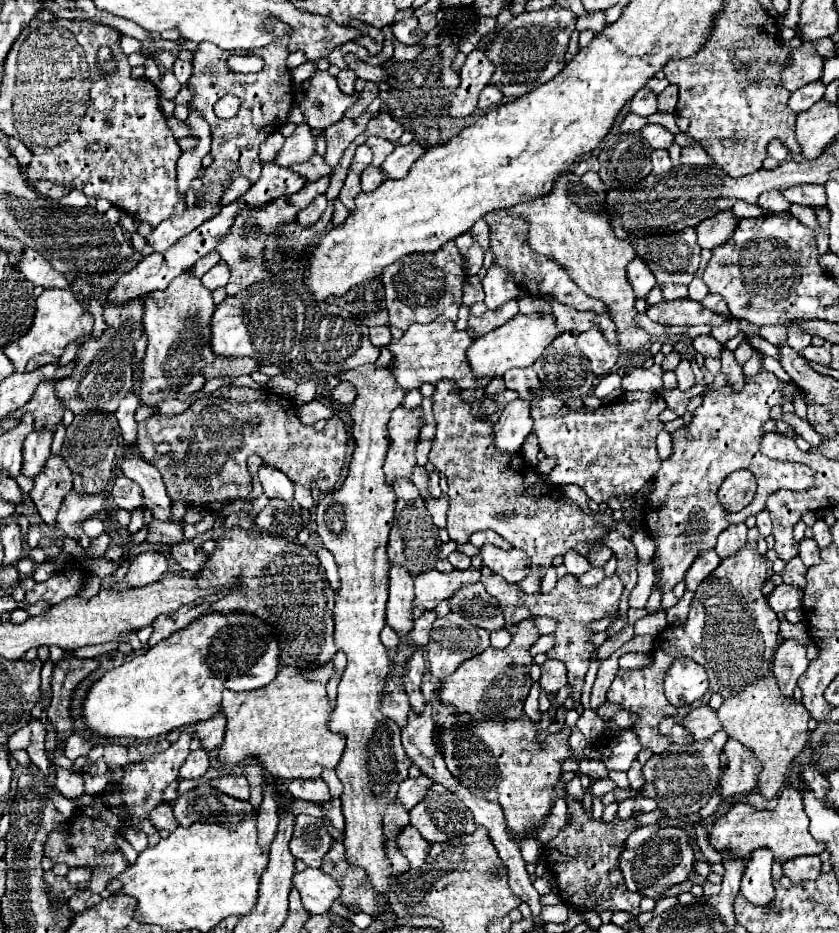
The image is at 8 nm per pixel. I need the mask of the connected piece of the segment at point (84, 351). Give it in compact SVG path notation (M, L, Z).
M144 298L128 300L122 304L114 304L110 300L102 302L104 306L104 322L108 322L108 330L102 338L96 338L94 334L86 334L84 338L78 338L78 354L74 358L76 370L60 382L56 382L56 394L64 400L66 408L70 408L74 414L90 410L90 408L102 408L116 412L118 402L124 398L128 390L132 390L132 358L134 358L134 344L144 334L142 326L142 314L144 314Z

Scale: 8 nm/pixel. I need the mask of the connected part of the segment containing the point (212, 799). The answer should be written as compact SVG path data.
M202 784L174 802L174 816L180 826L188 828L194 822L222 824L230 830L238 828L244 816L252 816L256 808L250 802L228 798L210 784Z

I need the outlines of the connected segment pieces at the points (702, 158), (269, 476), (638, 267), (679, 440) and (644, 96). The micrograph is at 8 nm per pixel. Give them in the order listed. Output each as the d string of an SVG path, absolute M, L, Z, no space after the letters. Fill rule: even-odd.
M692 146L692 148L682 148L682 154L680 154L680 162L682 164L690 164L690 166L710 166L710 160L706 150L702 146Z
M260 466L258 478L268 498L280 498L284 502L294 502L294 484L286 474L282 474L280 470L272 466Z
M634 258L630 264L628 264L628 282L630 286L634 288L634 294L636 298L646 298L646 294L654 288L656 280L652 278L652 272L648 270L648 266L640 260L640 258Z
M760 370L754 378L746 380L742 392L724 386L706 394L704 402L692 412L694 420L672 434L672 454L662 460L654 478L654 488L642 506L642 526L656 544L652 562L658 566L656 588L662 594L672 590L684 578L686 570L698 558L698 552L716 546L716 538L724 528L744 522L748 516L756 516L764 510L766 498L772 492L780 488L804 492L812 486L812 478L816 478L812 468L766 458L758 452L758 438L764 434L762 424L770 418L770 408L774 404L784 404L784 400L792 400L794 388L794 382L784 384L772 372ZM742 468L754 474L758 490L744 510L730 514L718 504L716 492L728 474Z
M642 88L634 94L634 98L630 100L630 112L638 114L638 116L650 116L654 114L656 108L656 94L652 94L648 88Z

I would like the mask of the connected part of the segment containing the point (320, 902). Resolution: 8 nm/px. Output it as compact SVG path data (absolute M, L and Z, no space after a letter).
M306 868L304 872L296 872L292 878L292 886L300 892L304 908L316 916L326 914L340 894L338 882L316 868Z

